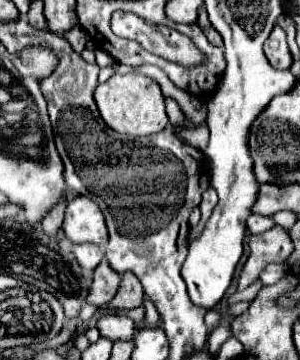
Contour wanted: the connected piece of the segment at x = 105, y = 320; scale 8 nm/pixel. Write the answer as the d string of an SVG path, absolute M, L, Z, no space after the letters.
M106 312L98 320L98 330L106 340L130 340L134 336L134 322L120 312Z

